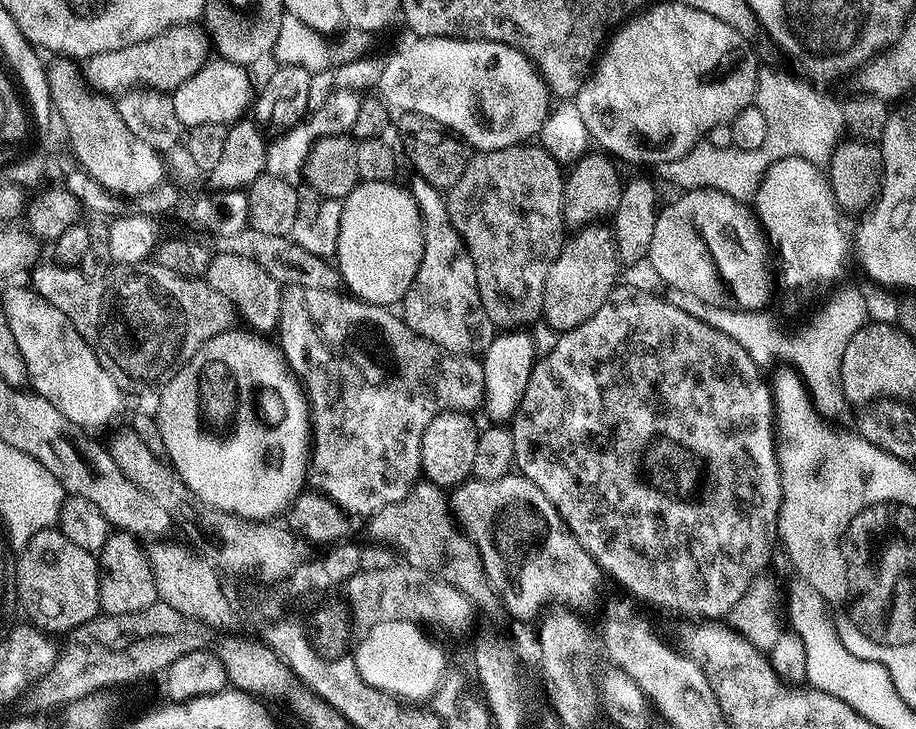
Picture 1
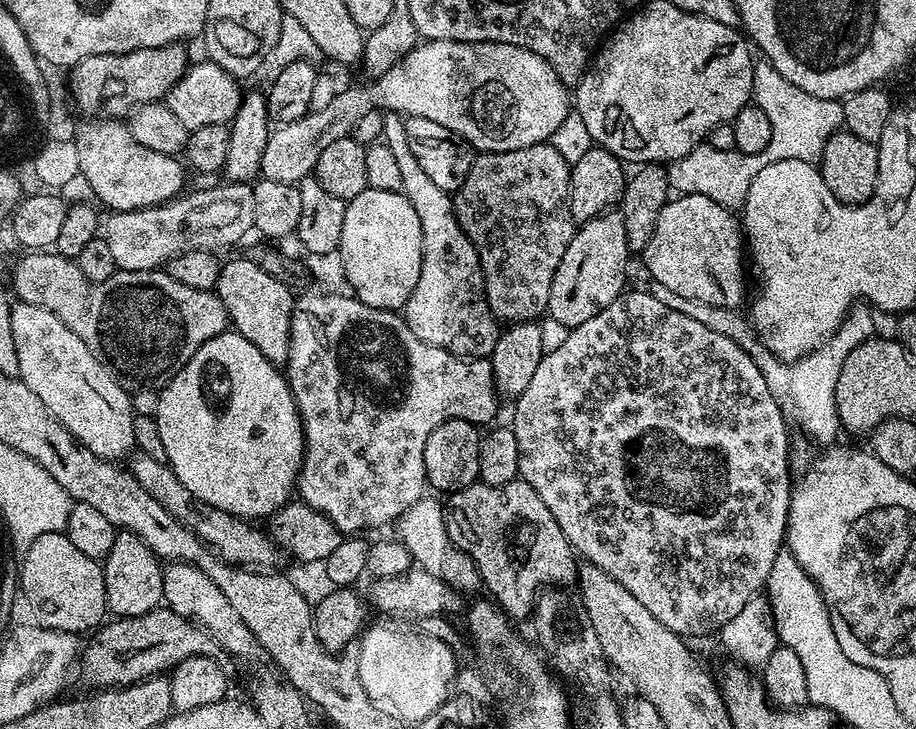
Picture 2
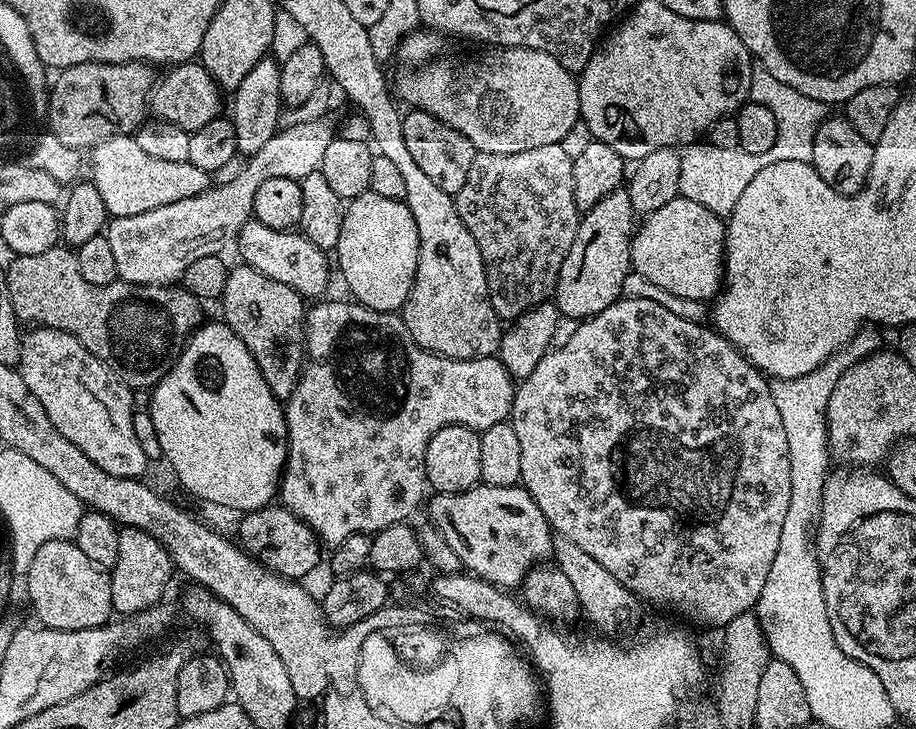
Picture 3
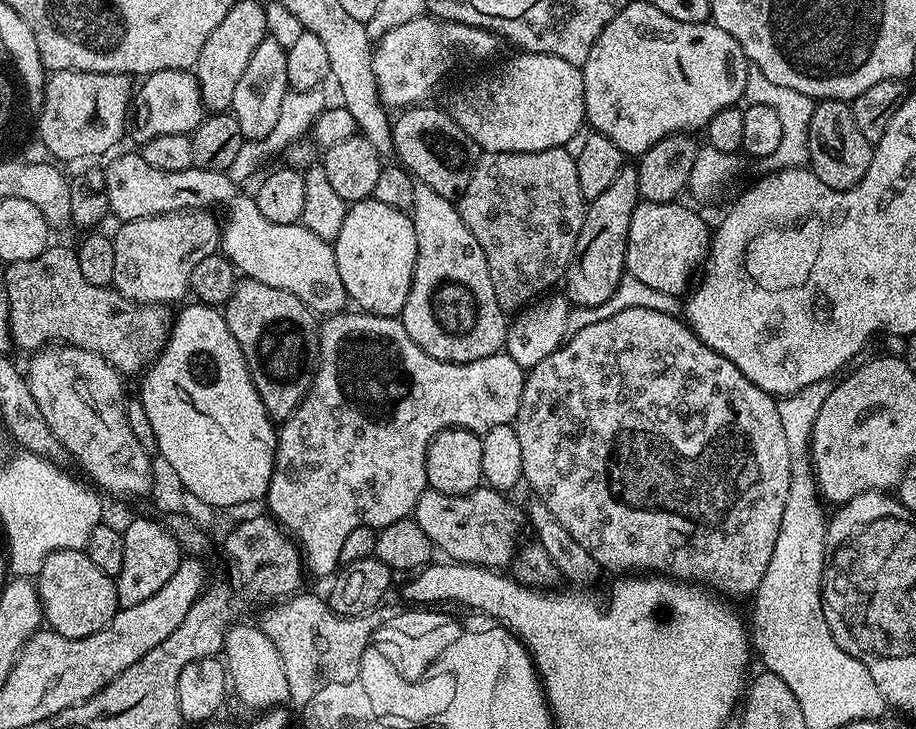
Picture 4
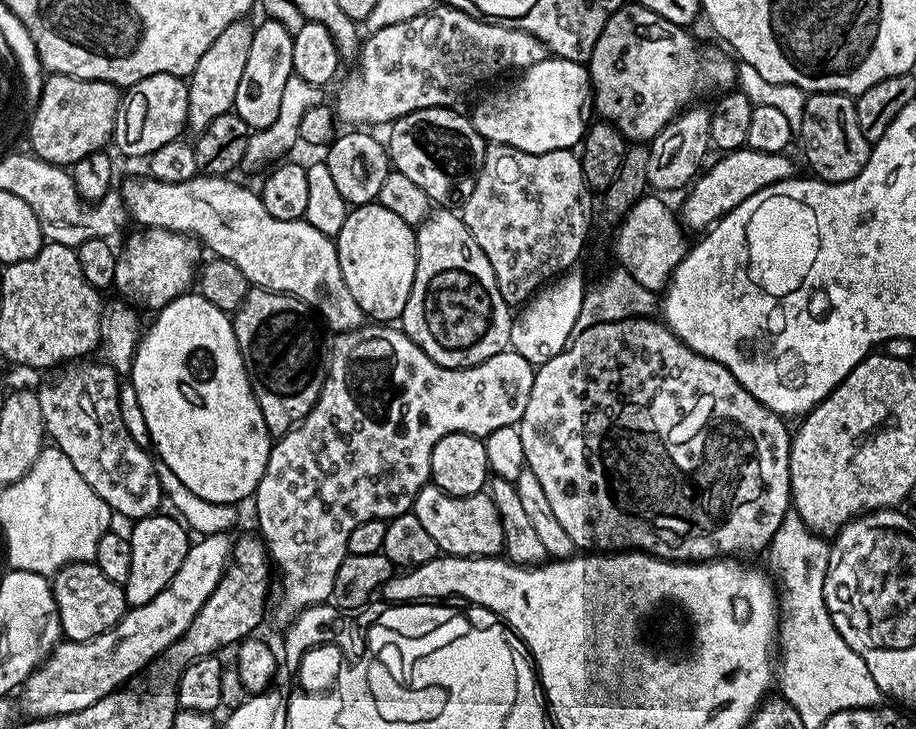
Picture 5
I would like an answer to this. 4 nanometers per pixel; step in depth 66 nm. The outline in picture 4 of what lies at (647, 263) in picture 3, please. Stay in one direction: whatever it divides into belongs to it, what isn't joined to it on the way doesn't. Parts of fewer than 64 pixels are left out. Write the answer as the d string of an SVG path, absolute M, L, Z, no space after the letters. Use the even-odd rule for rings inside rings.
M680 203L637 204L630 218L624 259L628 274L646 282L651 289L679 298L689 291L693 283L692 271L707 261L710 243L710 224L708 228L707 222L694 209Z

